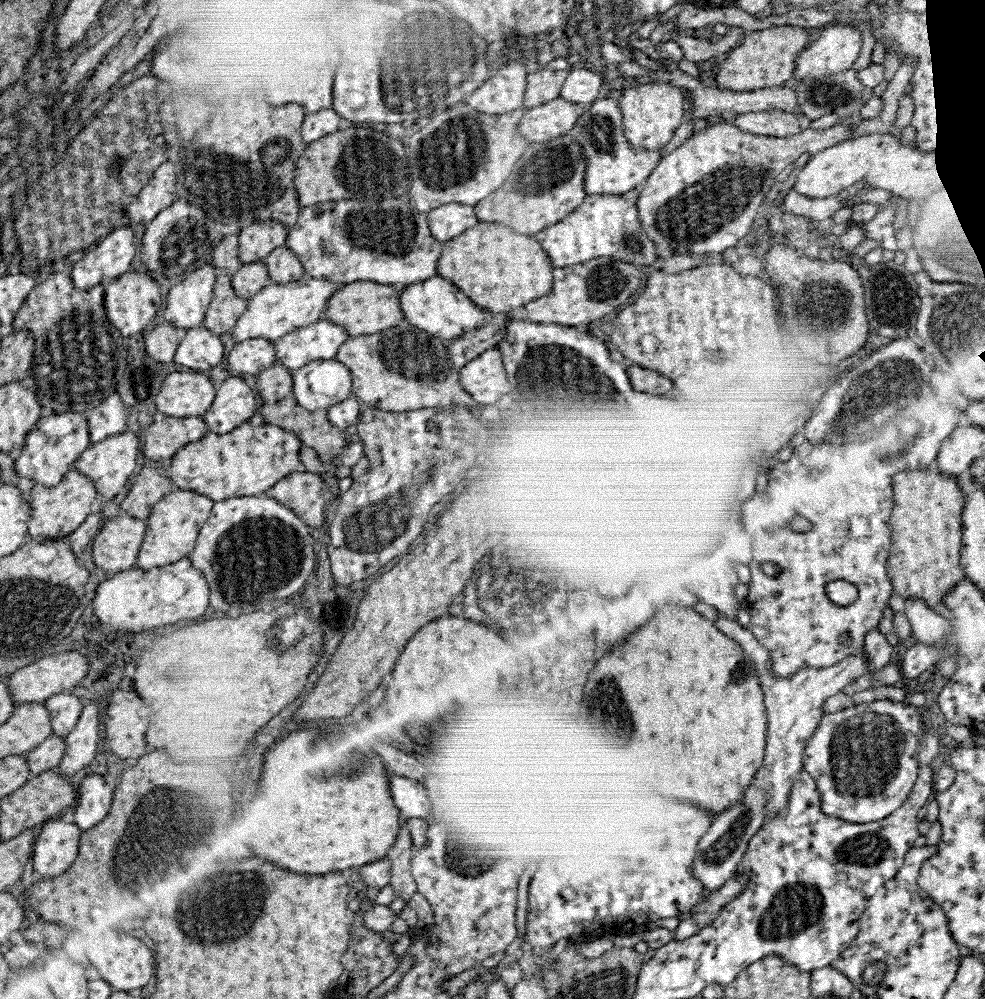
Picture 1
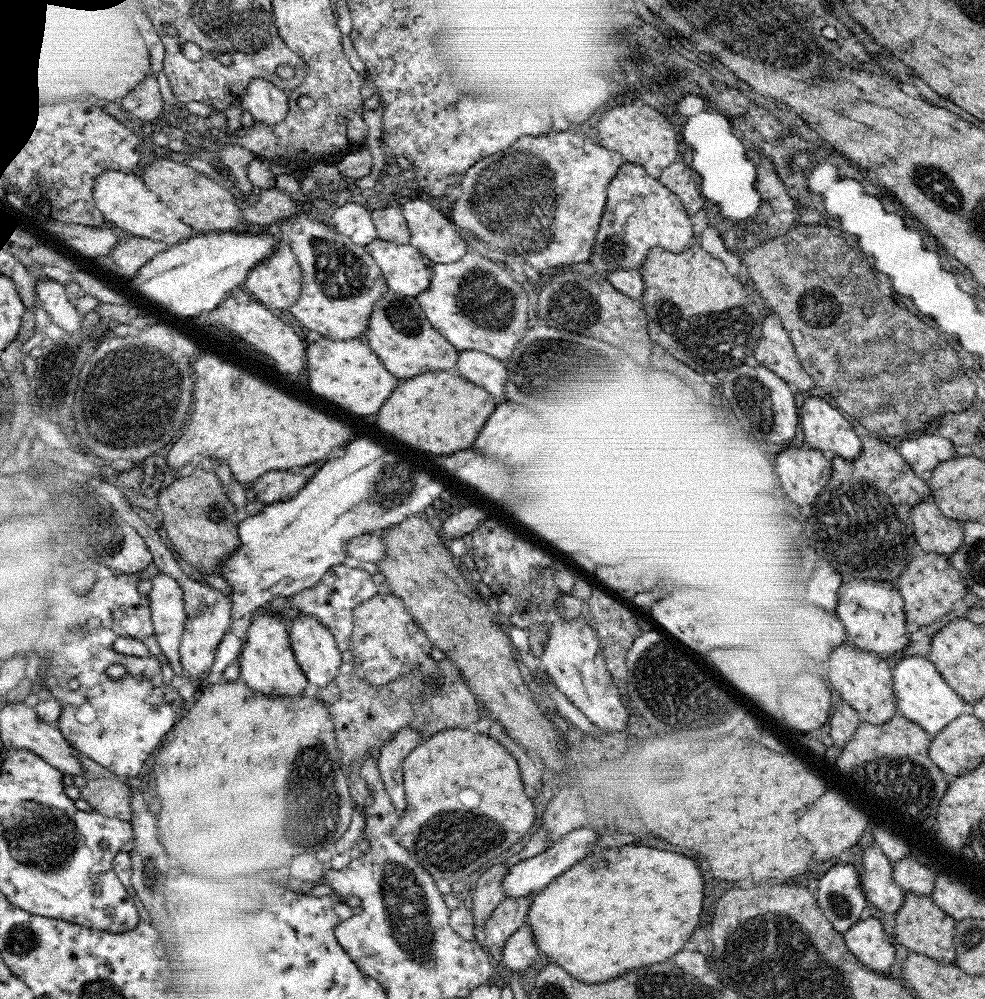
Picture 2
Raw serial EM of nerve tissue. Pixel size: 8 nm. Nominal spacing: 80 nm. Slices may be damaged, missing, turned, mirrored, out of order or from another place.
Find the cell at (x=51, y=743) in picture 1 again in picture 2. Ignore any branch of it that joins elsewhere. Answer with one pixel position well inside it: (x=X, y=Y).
(x=913, y=878)

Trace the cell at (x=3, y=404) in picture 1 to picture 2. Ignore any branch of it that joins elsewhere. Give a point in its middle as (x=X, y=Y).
(x=931, y=588)

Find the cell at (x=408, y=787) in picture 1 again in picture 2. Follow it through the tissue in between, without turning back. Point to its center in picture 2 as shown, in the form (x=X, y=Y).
(x=532, y=876)

